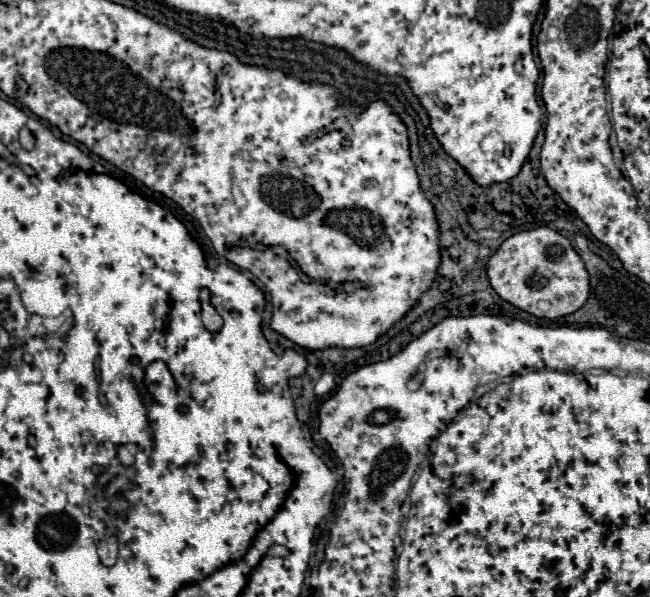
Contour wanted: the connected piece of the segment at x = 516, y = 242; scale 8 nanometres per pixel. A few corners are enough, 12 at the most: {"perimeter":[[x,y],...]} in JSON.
{"perimeter":[[539,226],[487,262],[493,290],[537,318],[589,298],[571,242]]}

